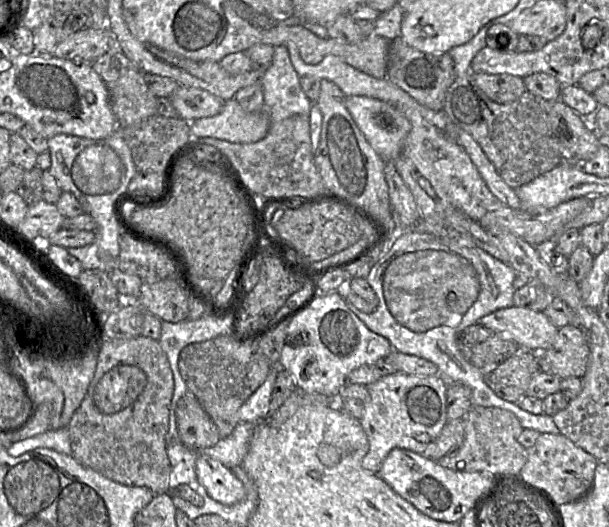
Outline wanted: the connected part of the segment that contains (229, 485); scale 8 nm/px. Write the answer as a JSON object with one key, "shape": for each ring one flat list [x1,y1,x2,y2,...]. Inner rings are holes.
{"shape":[[198,454,196,474,209,496,224,505,234,505,246,496,244,484,230,468,207,455]]}

